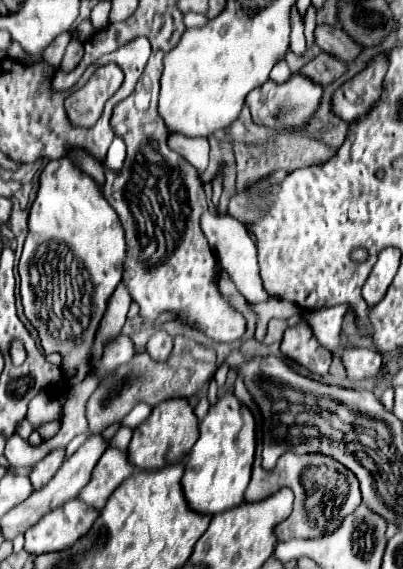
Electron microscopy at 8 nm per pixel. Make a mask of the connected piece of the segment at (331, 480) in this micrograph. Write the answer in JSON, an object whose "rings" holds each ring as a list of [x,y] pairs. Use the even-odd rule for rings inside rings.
{"rings":[[[257,453],[253,463],[251,483],[245,493],[245,501],[255,503],[263,500],[277,492],[279,487],[289,487],[295,493],[295,521],[287,521],[275,529],[275,537],[279,541],[317,539],[317,537],[329,535],[337,531],[337,527],[341,527],[341,519],[345,519],[345,515],[351,515],[363,501],[357,477],[351,475],[351,471],[345,465],[337,463],[327,455],[285,453],[279,457],[275,469],[265,471],[261,467],[261,457]],[[307,467],[309,467],[309,473],[305,473]]]}

